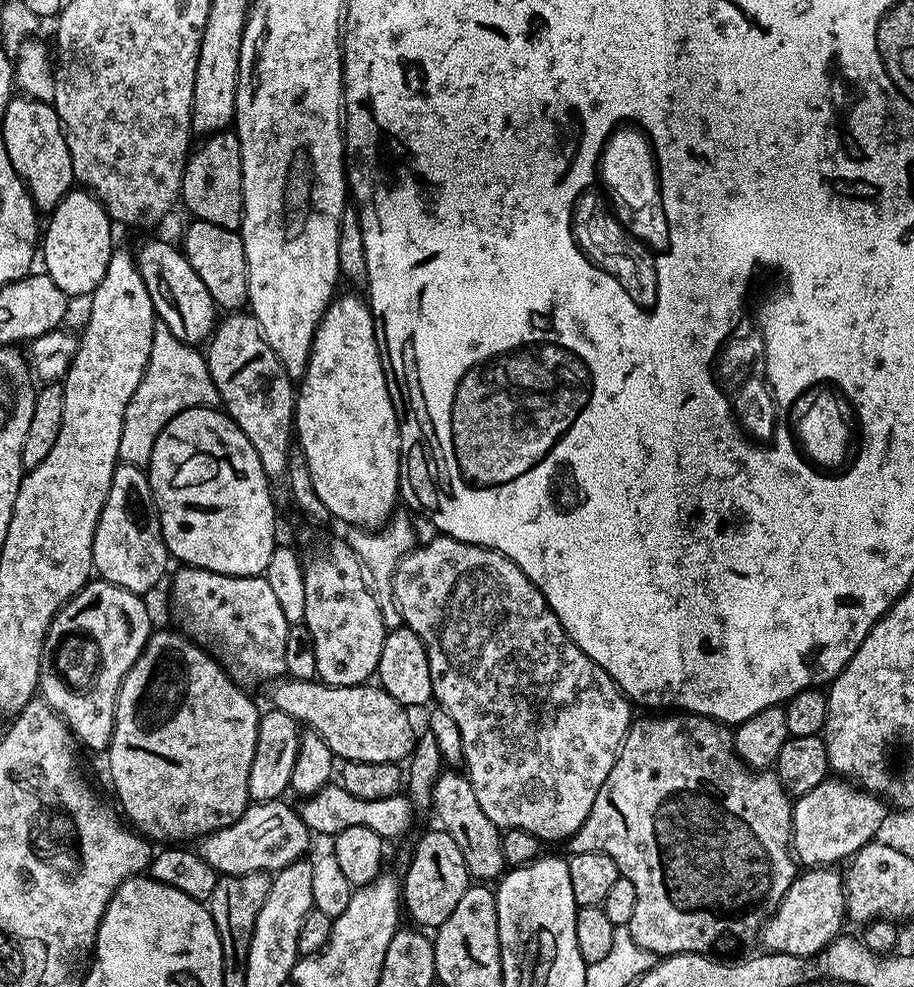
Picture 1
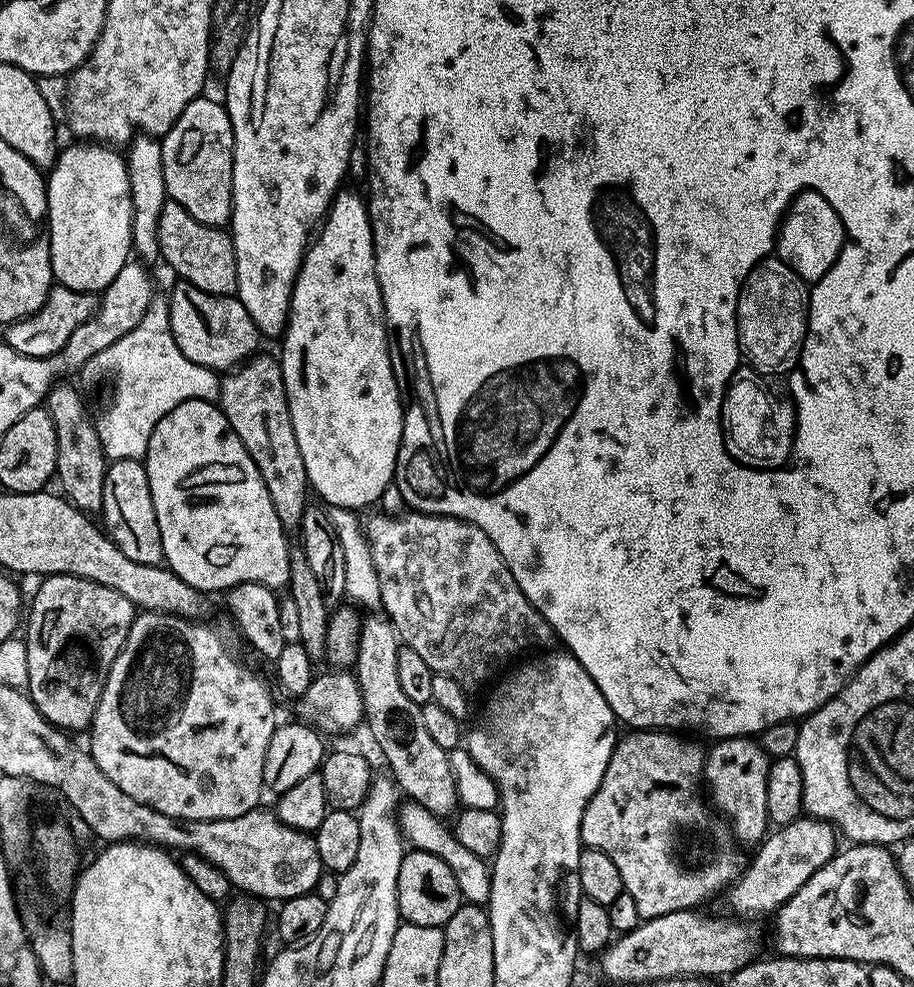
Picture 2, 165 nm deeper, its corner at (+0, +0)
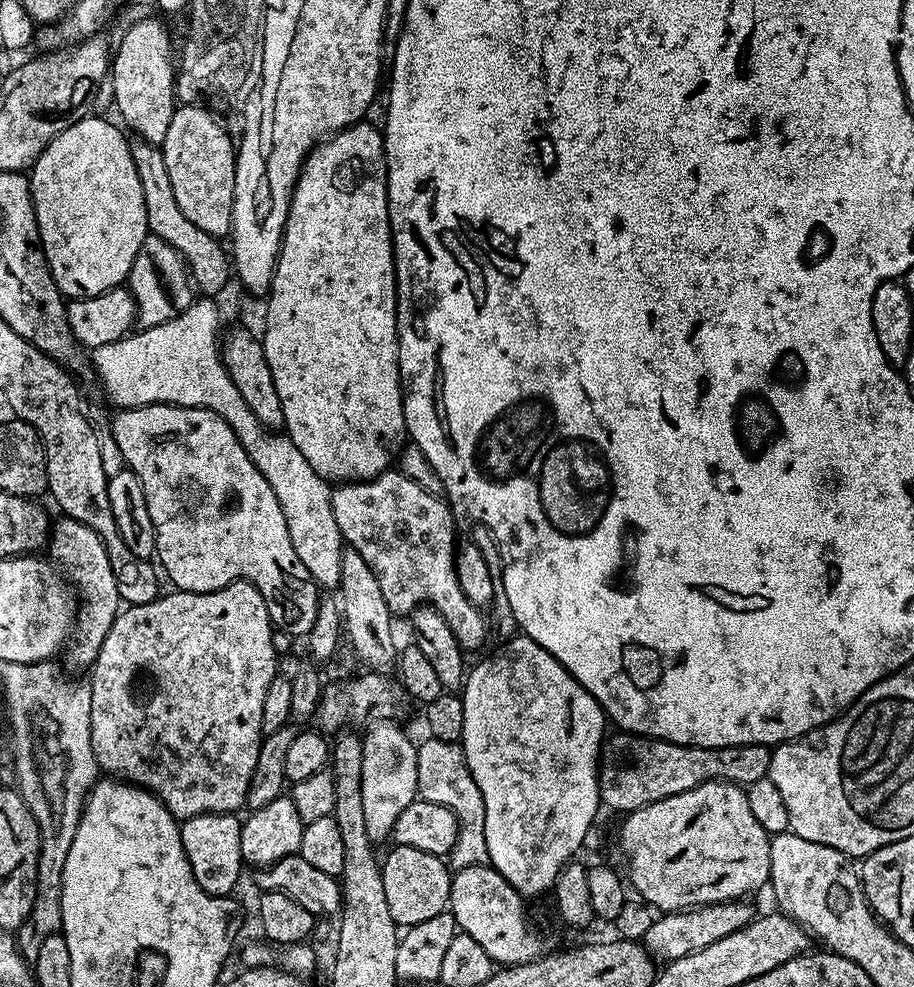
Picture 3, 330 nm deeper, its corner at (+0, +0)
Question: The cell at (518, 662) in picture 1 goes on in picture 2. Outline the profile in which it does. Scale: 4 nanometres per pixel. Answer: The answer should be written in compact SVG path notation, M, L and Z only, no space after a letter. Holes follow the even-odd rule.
M415 510L405 511L405 516L372 516L363 525L365 536L368 537L370 546L370 558L374 558L374 570L378 570L378 586L380 587L380 603L383 615L387 616L396 628L396 635L407 647L413 648L418 655L424 659L426 666L437 676L449 676L458 683L471 686L480 684L488 676L492 664L499 660L508 660L515 652L520 652L523 648L544 648L548 650L553 647L554 633L552 627L542 618L542 614L522 594L514 574L506 566L502 554L490 542L490 538L478 526L467 524L464 520L455 520L453 516L431 516L429 512L417 512Z

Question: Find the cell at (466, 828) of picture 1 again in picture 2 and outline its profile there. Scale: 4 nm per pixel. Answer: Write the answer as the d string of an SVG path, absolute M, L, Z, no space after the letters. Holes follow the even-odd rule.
M368 614L360 626L358 654L354 665L354 675L364 707L366 728L372 731L372 740L380 747L384 760L388 763L391 779L407 799L426 806L435 816L448 818L457 811L456 783L448 753L430 738L426 725L422 723L420 705L410 702L410 697L398 682L398 650L402 641L396 635L392 621L383 614Z

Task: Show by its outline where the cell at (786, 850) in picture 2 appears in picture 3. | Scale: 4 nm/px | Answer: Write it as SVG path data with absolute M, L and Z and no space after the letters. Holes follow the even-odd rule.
M728 900L725 904L703 904L700 908L665 912L657 915L654 926L646 930L642 943L657 961L671 962L686 958L686 954L694 954L694 950L706 950L706 946L718 942L718 938L726 938L726 934L734 934L734 930L745 928L753 918L754 911L744 900Z

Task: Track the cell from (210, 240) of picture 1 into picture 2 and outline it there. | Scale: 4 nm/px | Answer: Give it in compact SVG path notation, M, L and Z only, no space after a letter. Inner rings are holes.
M169 199L162 206L162 218L158 218L158 242L163 263L168 263L177 272L185 284L198 286L206 294L215 296L236 296L238 286L238 266L232 237L224 228L211 228L208 224L198 222L178 202Z

